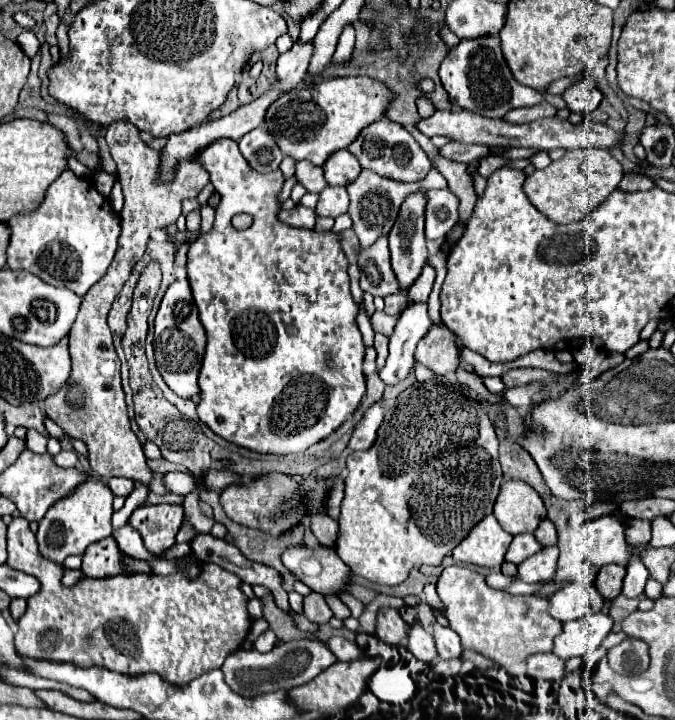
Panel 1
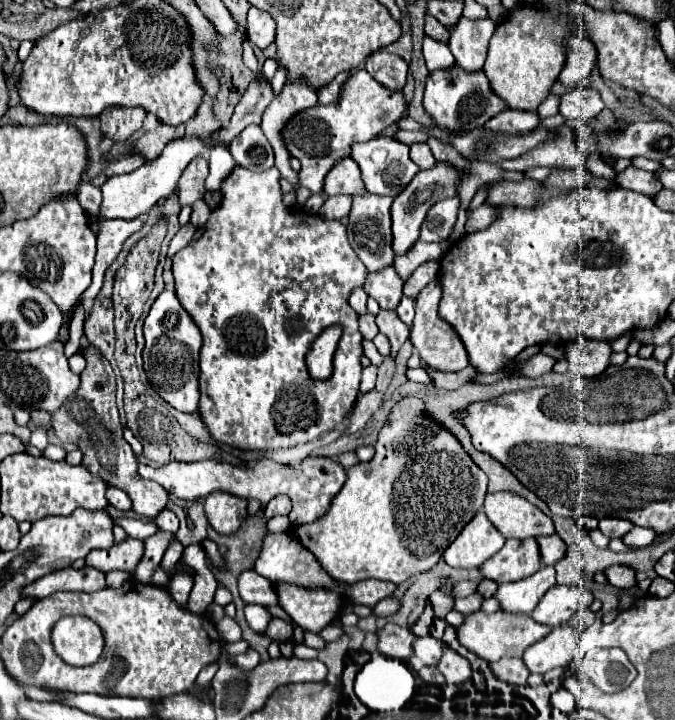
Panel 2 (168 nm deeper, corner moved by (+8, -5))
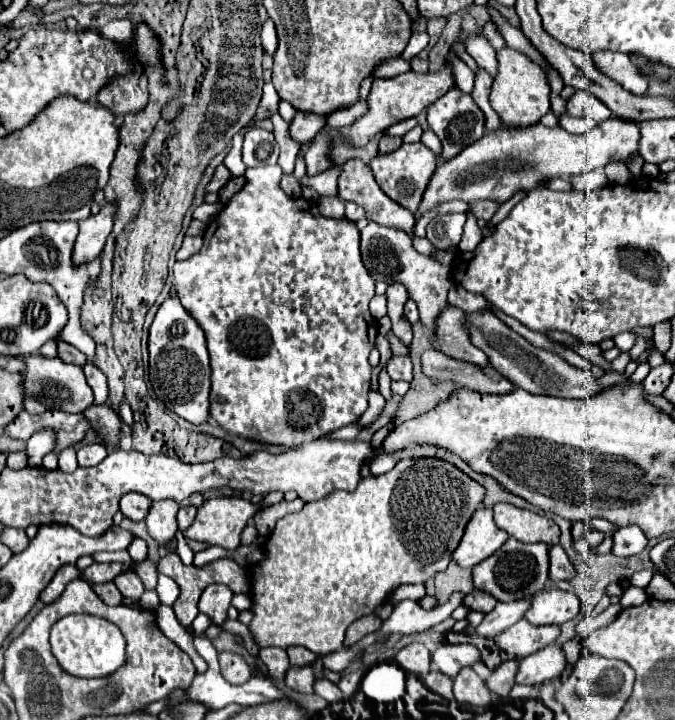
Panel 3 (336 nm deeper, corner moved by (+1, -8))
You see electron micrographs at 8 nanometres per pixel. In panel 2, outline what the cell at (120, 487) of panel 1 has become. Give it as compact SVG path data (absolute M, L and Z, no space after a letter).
M107 487L107 501L109 501L113 507L121 509L121 511L131 509L131 499L127 497L125 491L121 491L121 489L117 489L117 487Z

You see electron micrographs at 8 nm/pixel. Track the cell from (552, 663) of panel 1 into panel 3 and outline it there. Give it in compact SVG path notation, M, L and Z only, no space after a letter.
M516 660L502 662L496 670L492 670L492 674L484 680L484 684L490 688L490 692L492 692L494 696L504 698L504 696L508 696L510 688L514 686L516 668L518 668L518 662L516 662Z

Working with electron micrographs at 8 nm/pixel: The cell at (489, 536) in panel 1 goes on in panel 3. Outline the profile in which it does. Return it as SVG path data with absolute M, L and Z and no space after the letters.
M480 506L470 518L470 524L466 524L466 532L452 558L462 568L474 568L476 564L492 556L492 552L496 552L496 548L500 548L506 540L508 534L494 524L492 508Z

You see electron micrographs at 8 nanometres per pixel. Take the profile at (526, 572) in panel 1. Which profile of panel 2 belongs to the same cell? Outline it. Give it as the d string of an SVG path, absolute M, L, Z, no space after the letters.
M541 565L539 573L525 577L523 581L511 581L511 585L499 585L497 599L503 611L531 613L539 599L555 587L555 569L551 565Z

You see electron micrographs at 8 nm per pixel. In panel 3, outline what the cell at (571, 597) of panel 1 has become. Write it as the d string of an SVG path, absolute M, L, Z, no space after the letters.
M542 590L538 596L530 600L530 612L526 612L526 620L536 626L544 624L564 624L572 620L580 610L578 596L574 592L564 590Z

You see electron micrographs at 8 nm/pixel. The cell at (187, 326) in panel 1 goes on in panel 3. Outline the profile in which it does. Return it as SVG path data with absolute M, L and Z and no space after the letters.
M168 298L156 312L150 326L150 384L156 396L166 408L176 412L180 418L192 424L204 424L208 420L210 408L210 364L204 340L204 330L198 322L182 308L180 300Z

